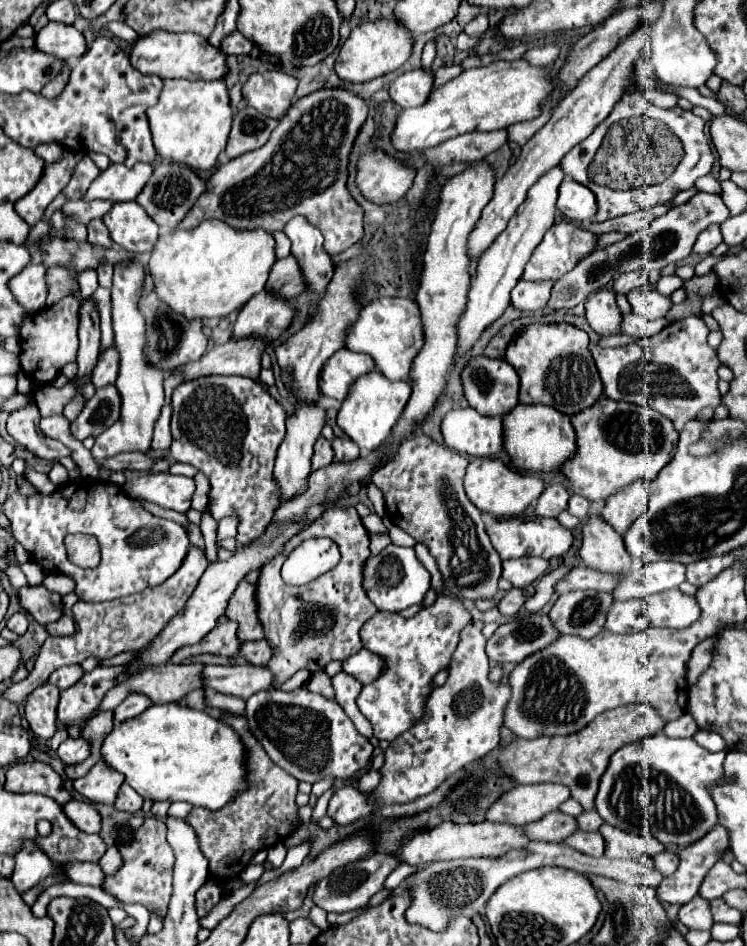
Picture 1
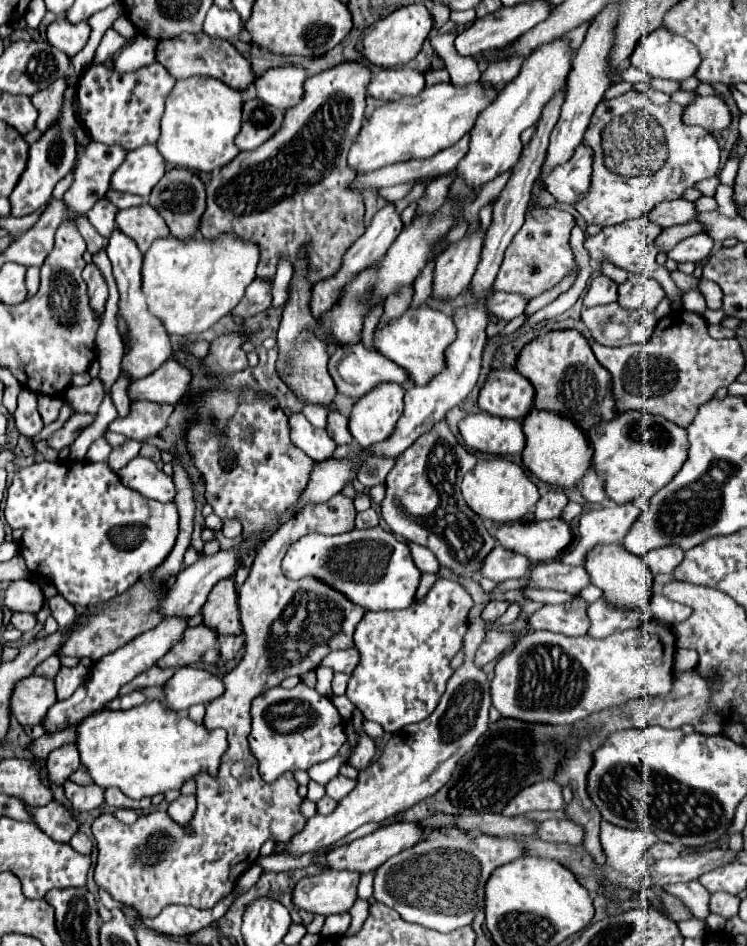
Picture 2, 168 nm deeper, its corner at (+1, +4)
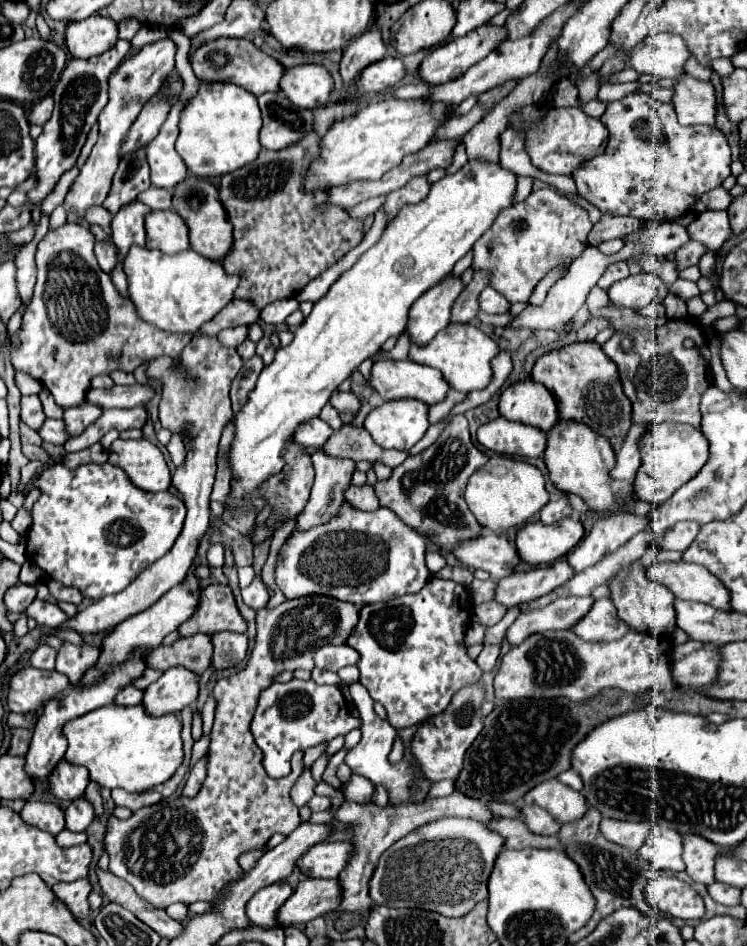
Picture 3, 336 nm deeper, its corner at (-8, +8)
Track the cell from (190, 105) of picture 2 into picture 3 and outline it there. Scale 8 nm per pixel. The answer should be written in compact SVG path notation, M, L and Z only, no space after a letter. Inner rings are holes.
M201 82L197 96L181 112L181 134L175 146L193 176L223 176L257 160L261 152L259 130L261 110L251 92L233 84Z

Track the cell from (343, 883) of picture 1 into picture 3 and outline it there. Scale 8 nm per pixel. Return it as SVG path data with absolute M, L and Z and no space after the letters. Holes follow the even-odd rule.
M307 878L297 884L289 900L277 912L277 924L299 926L305 924L325 912L331 912L341 902L341 886L337 880L321 880L321 878Z

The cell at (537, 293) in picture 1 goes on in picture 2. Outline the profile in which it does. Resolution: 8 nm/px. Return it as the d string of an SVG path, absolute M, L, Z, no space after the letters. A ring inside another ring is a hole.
M494 292L488 300L488 310L502 320L512 320L526 310L528 302L530 300L524 300L522 296L516 296L512 292Z

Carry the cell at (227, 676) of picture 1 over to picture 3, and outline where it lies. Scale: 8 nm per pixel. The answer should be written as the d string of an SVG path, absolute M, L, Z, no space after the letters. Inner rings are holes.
M177 666L167 670L157 682L153 682L145 690L141 706L151 716L175 714L181 712L185 706L193 704L197 696L199 696L197 676Z

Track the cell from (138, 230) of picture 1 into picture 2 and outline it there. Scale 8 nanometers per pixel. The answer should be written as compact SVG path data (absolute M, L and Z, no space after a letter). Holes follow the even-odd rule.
M148 202L140 204L140 208L118 210L116 226L120 232L136 240L140 252L146 252L156 238L166 238L170 234L162 216Z

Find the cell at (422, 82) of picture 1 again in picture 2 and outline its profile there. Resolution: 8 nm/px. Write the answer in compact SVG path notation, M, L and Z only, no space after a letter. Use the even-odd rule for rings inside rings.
M384 68L372 76L368 84L368 94L382 98L386 102L418 96L424 90L424 74L412 68Z

